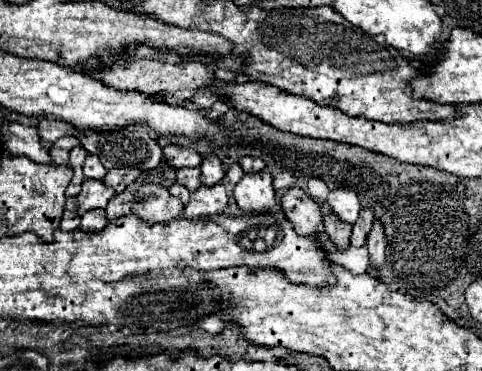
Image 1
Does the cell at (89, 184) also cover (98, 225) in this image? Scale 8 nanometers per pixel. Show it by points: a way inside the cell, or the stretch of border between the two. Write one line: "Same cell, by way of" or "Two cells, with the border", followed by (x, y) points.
Two cells, with the border (81, 216), (84, 216), (84, 213), (87, 213), (88, 211), (93, 211), (94, 209), (105, 209)

